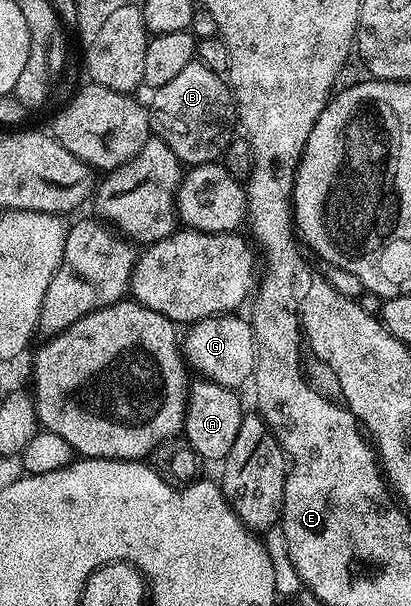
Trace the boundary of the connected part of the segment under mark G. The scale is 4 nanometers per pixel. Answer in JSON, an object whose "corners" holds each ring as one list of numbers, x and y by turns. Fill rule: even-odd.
{"corners":[[231,313,217,314,215,318,203,318,201,322,191,323,188,335,182,338,182,354,187,365,193,371,197,370,201,379,214,382,220,386,239,388,244,381,253,377,256,369,256,338,252,335,252,327,247,321,244,322,240,316,233,316]]}

